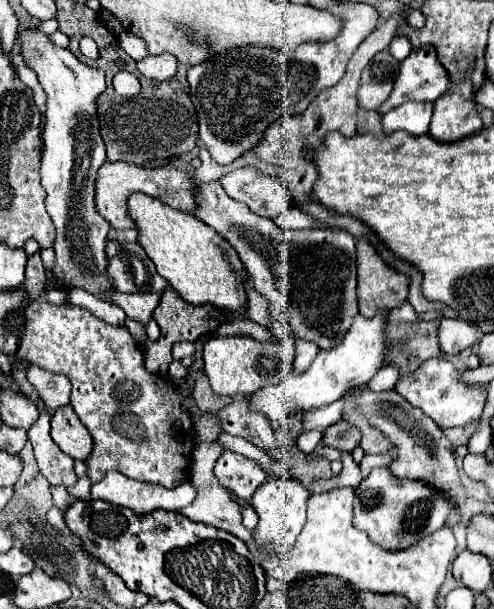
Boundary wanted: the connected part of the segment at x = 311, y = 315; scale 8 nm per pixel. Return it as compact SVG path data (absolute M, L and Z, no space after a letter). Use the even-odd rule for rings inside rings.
M218 182L200 184L198 190L200 208L194 212L204 224L214 228L224 240L232 244L252 276L254 288L268 300L270 316L274 320L286 320L294 334L302 340L316 342L320 350L334 348L350 328L352 318L358 314L356 306L356 246L352 234L346 230L282 230L274 220L256 216L246 204L232 200Z

